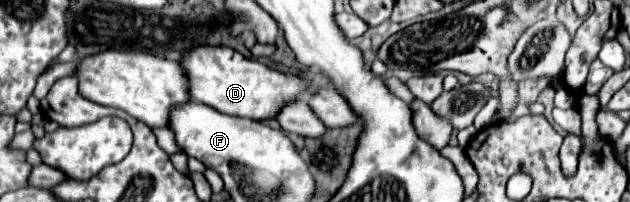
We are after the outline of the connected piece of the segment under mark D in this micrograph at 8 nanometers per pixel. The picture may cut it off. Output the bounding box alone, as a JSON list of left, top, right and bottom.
[180,46,306,120]

